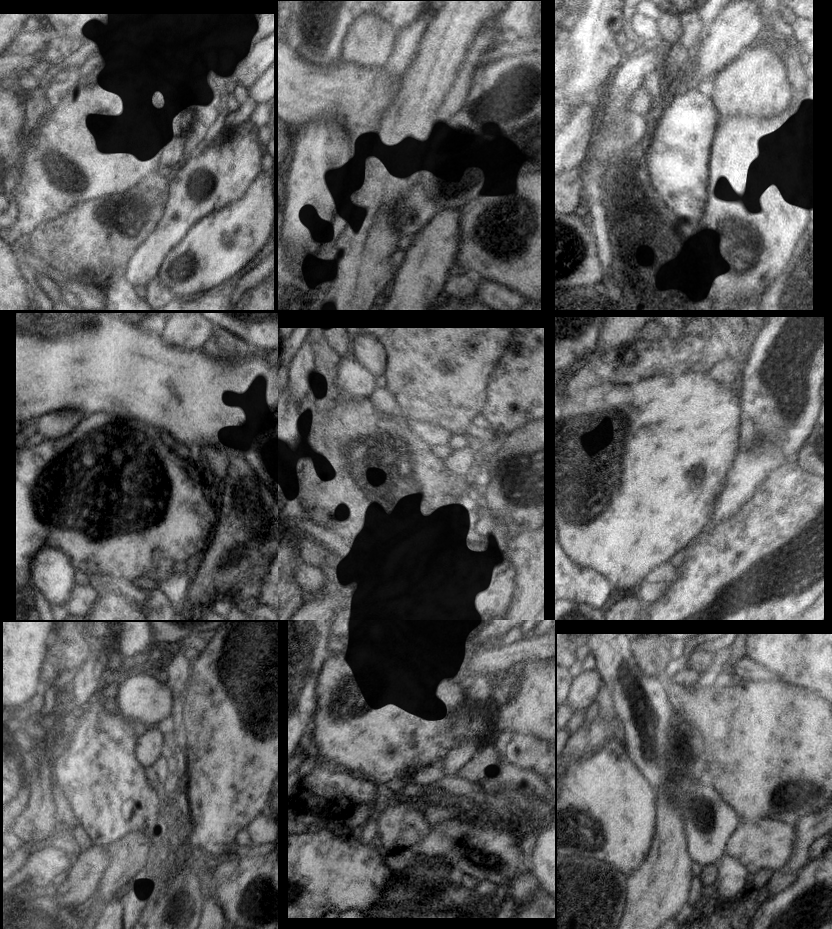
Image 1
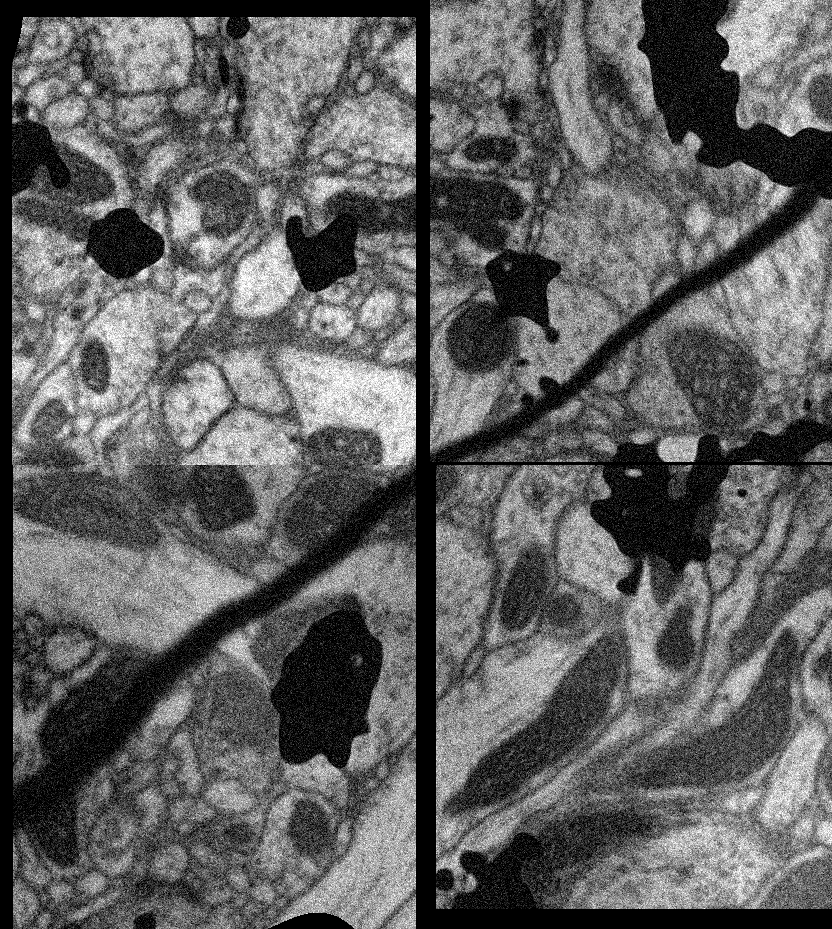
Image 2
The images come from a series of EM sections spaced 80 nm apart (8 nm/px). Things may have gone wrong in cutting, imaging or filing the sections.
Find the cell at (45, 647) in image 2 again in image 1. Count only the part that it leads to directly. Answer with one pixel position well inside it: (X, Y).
(56, 426)

